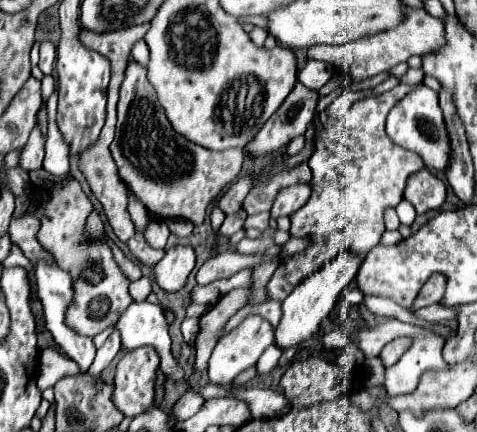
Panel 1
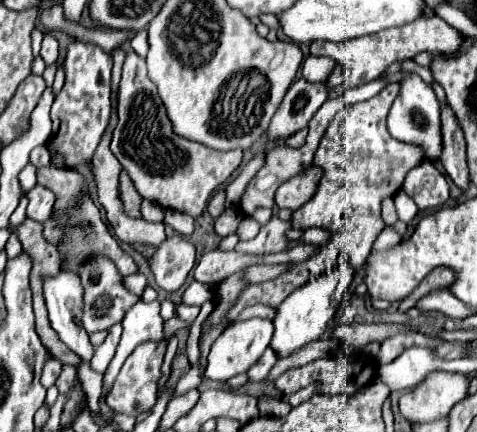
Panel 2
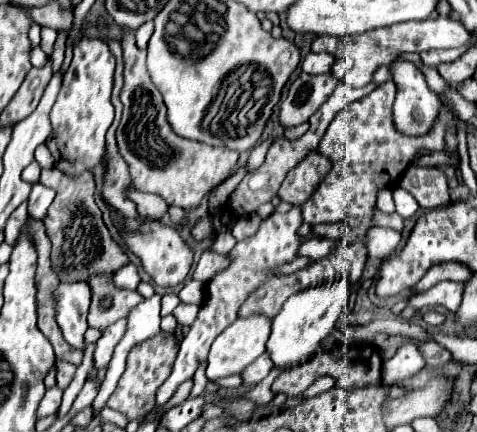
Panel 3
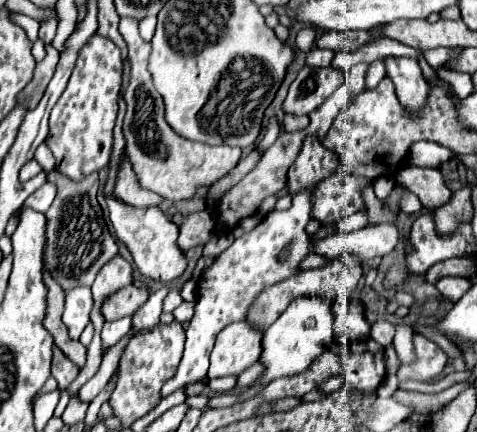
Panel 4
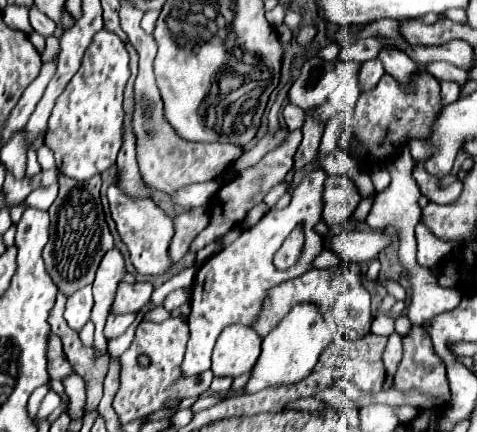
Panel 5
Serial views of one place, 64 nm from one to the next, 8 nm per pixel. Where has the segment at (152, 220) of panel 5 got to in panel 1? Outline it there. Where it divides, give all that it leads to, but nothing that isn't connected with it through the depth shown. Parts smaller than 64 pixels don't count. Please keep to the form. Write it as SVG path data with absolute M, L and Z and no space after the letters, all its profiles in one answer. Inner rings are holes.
M174 246L156 264L156 282L166 292L178 292L196 266L196 256L190 246Z

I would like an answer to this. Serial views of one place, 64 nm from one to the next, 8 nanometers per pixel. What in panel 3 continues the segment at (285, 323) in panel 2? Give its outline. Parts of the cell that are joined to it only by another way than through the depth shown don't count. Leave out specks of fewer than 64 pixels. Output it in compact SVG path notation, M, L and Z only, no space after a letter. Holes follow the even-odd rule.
M348 280L324 282L320 286L312 286L292 294L292 298L284 302L280 312L272 320L272 334L266 344L266 350L270 352L274 366L288 370L304 364L308 356L320 348L322 340L334 330L338 316L342 312L344 296L348 298Z

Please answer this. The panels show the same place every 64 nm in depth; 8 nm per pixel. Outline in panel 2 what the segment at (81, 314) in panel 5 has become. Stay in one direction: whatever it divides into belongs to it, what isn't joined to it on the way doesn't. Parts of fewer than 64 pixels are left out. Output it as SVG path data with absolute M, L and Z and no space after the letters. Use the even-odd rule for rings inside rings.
M58 272L56 276L46 276L42 280L42 286L50 326L58 338L80 356L82 362L90 362L94 356L94 346L90 344L84 328L76 324L82 296L78 276L74 272Z

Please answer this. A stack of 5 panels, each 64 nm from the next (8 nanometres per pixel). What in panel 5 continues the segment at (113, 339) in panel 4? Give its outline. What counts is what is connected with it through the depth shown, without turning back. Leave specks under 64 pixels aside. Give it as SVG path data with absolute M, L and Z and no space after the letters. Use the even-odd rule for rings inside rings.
M120 314L120 316L108 316L108 322L106 322L106 328L104 328L104 336L108 340L112 338L118 338L126 332L126 328L136 320L136 314Z

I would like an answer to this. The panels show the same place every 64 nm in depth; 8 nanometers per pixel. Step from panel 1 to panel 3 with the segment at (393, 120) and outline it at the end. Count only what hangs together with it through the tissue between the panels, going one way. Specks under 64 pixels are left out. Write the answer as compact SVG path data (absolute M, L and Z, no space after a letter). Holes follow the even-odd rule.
M392 62L390 70L394 74L394 84L398 88L394 108L392 108L394 128L404 136L426 136L426 134L430 134L434 128L434 122L436 122L436 116L440 112L438 94L434 94L428 88L422 72L412 62Z

